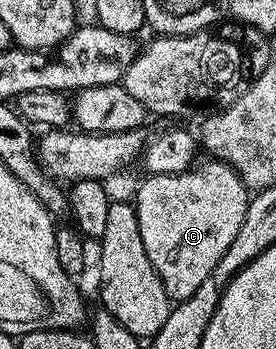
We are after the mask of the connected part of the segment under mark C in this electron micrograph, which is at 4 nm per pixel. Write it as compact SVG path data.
M200 161L194 168L180 174L153 174L144 177L144 182L133 197L137 224L141 228L141 244L145 244L145 252L157 276L161 276L161 284L165 284L165 292L171 297L172 303L183 302L193 296L197 288L201 288L205 276L209 276L209 272L217 268L217 260L221 260L229 244L233 244L233 239L241 228L241 220L245 220L249 201L247 185L227 163L206 161Z

